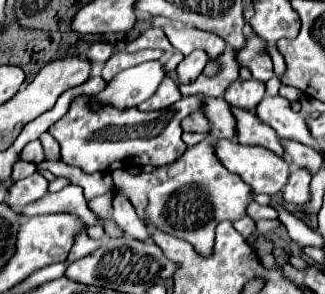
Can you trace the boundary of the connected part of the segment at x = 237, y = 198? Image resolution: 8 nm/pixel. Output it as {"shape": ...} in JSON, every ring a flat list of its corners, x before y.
{"shape":[[202,140,188,148,172,164,154,168,150,174,130,174,128,170,112,172,114,192,124,194,140,220,152,228,190,242,198,254,210,256,214,246,214,230,222,220,236,222,246,216,246,208,254,202,252,188,232,172,228,172,214,154,214,144]]}

